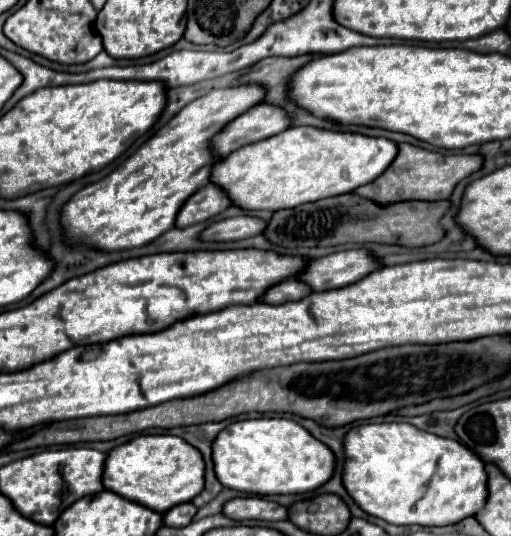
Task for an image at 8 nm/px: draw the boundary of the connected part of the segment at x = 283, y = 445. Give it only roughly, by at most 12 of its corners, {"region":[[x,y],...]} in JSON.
{"region":[[287,418],[239,420],[215,476],[249,494],[313,492],[333,452]]}

